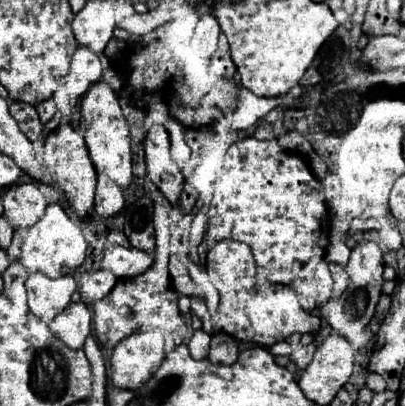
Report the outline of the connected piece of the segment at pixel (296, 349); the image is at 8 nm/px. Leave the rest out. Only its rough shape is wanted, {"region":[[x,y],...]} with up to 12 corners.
{"region":[[278,344],[302,370],[314,354],[314,344]]}

